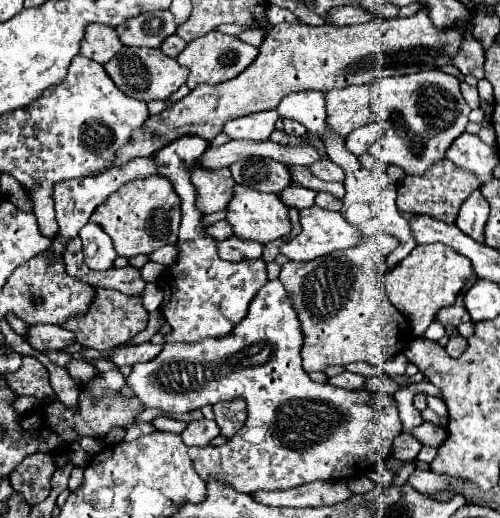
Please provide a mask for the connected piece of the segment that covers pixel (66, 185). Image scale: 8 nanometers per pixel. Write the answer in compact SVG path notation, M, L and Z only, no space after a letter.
M133 158L129 160L125 166L113 166L97 176L87 176L87 178L71 178L71 180L63 180L57 182L53 188L53 202L55 202L55 218L59 224L59 240L53 240L53 246L49 248L53 252L53 258L59 258L63 254L63 242L67 238L75 238L79 234L79 230L89 222L89 216L93 214L93 210L103 204L113 192L117 192L123 184L133 182L133 180L143 180L147 176L155 176L157 172L157 164L155 158Z

